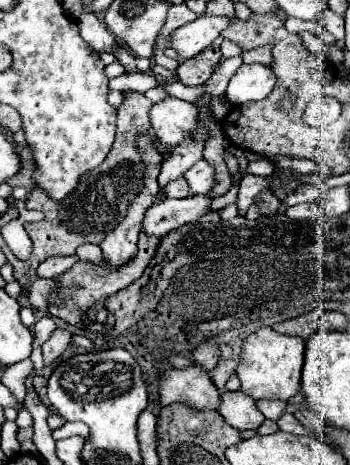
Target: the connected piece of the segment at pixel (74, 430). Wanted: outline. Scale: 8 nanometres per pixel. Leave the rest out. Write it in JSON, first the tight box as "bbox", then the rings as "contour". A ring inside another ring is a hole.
{"bbox":[53,423,89,441],"contour":[[[65,423],[61,429],[57,429],[53,433],[53,439],[59,441],[63,437],[69,437],[69,435],[81,435],[81,437],[89,437],[89,427],[85,423]]]}

